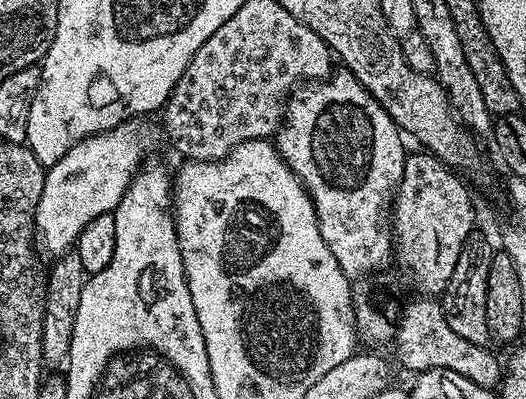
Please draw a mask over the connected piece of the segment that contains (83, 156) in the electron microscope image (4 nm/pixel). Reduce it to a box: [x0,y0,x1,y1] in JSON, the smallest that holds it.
[34,120,145,258]

